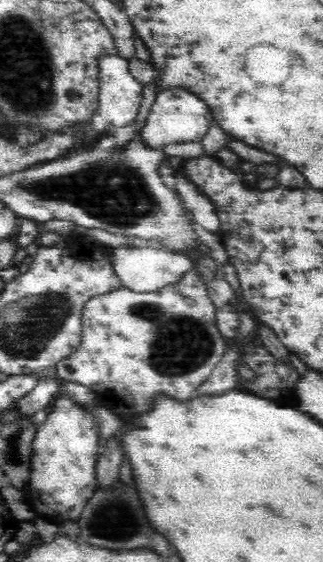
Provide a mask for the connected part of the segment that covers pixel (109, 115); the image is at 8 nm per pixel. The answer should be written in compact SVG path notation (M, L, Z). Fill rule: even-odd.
M102 52L97 57L99 85L99 106L93 115L96 132L113 131L115 128L134 122L138 107L142 103L144 86L138 83L128 71L128 61L112 52Z

